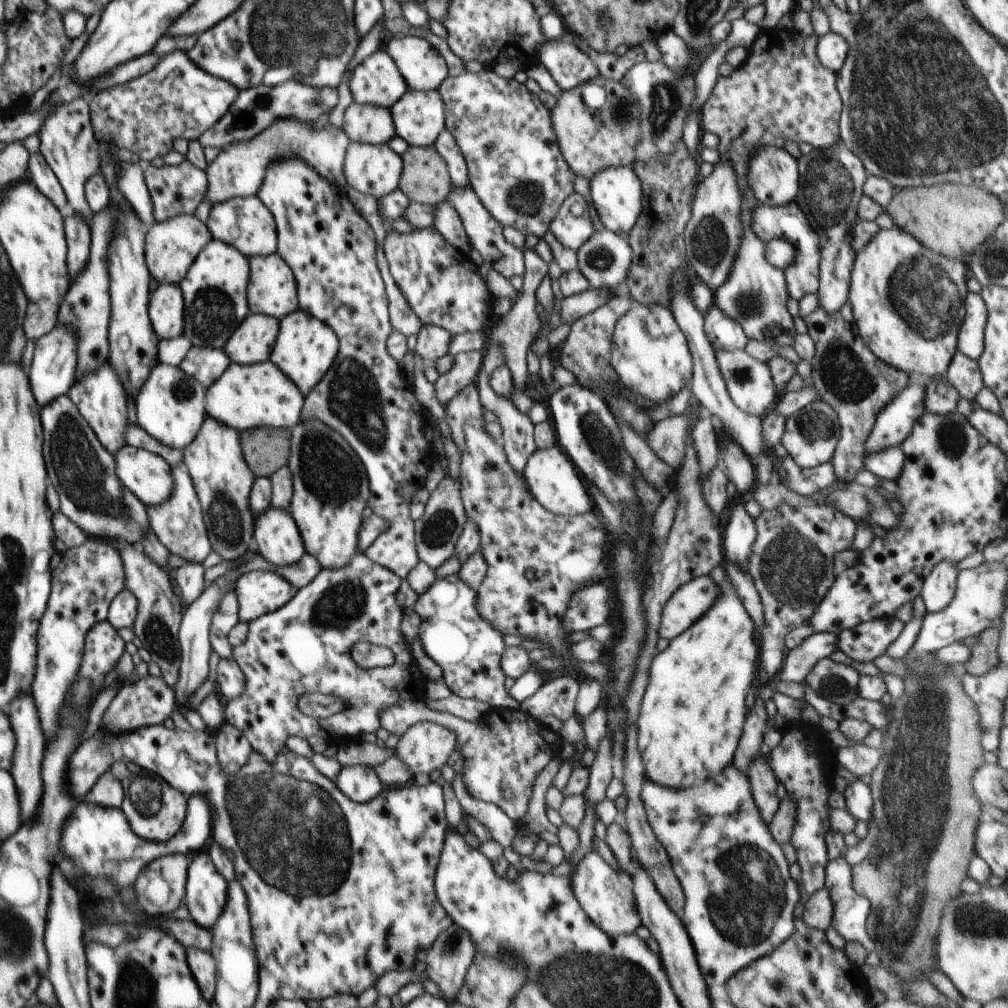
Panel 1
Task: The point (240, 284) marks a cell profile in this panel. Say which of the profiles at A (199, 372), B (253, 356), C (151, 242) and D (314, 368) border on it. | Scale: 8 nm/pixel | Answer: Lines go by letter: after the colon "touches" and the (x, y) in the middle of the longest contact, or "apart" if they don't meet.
A: touches (208, 346)
B: touches (234, 330)
C: touches (193, 260)
D: apart

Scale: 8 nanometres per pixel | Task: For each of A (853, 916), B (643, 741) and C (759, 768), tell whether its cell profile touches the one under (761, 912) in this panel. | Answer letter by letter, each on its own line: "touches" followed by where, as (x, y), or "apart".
A: apart
B: touches (706, 778)
C: touches (755, 802)

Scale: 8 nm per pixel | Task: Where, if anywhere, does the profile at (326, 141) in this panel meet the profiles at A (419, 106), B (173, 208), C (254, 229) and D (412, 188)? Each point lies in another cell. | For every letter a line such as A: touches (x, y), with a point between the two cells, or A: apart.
A: apart
B: touches (206, 184)
C: touches (233, 197)
D: apart

